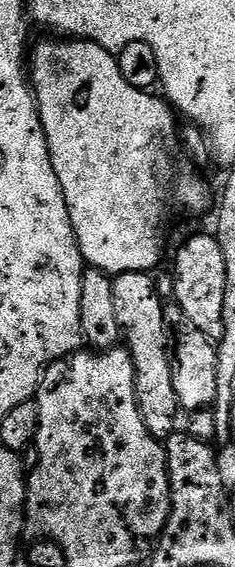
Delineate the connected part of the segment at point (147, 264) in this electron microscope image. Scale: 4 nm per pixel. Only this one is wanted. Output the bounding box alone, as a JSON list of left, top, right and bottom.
[28,39,211,275]

